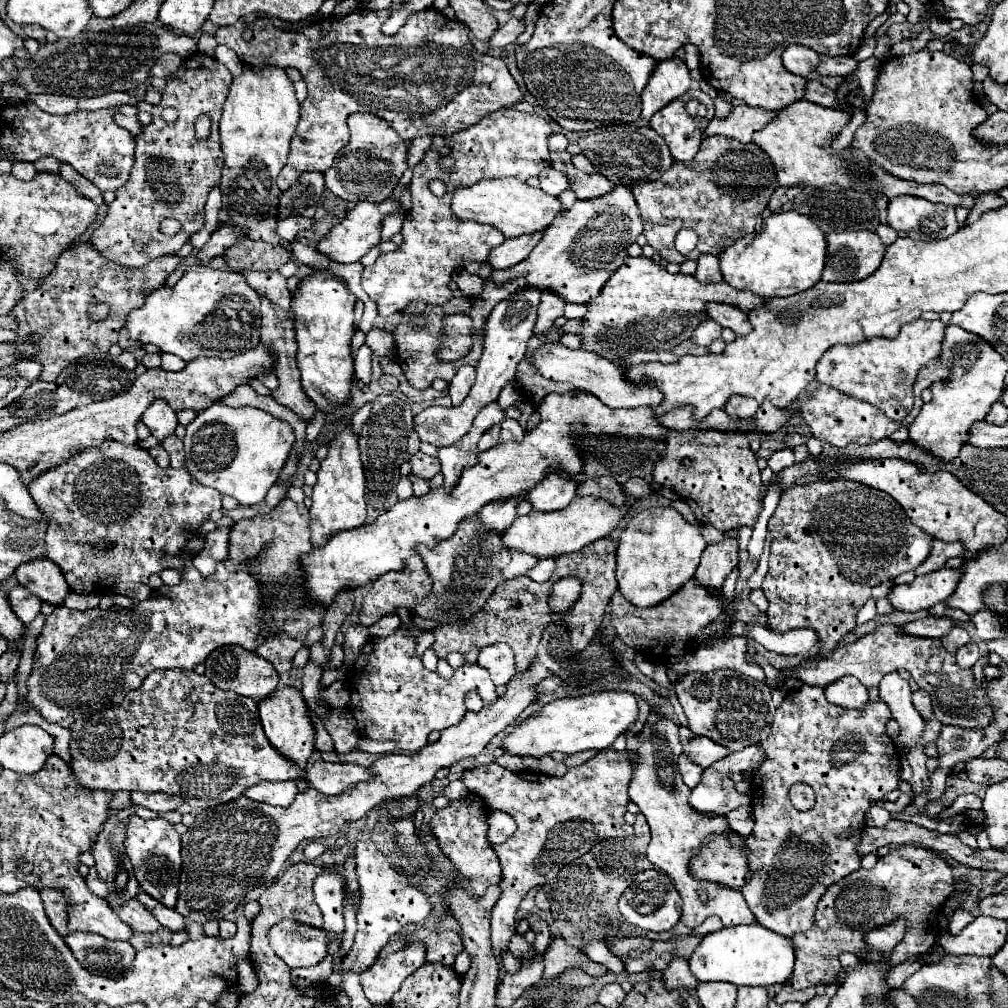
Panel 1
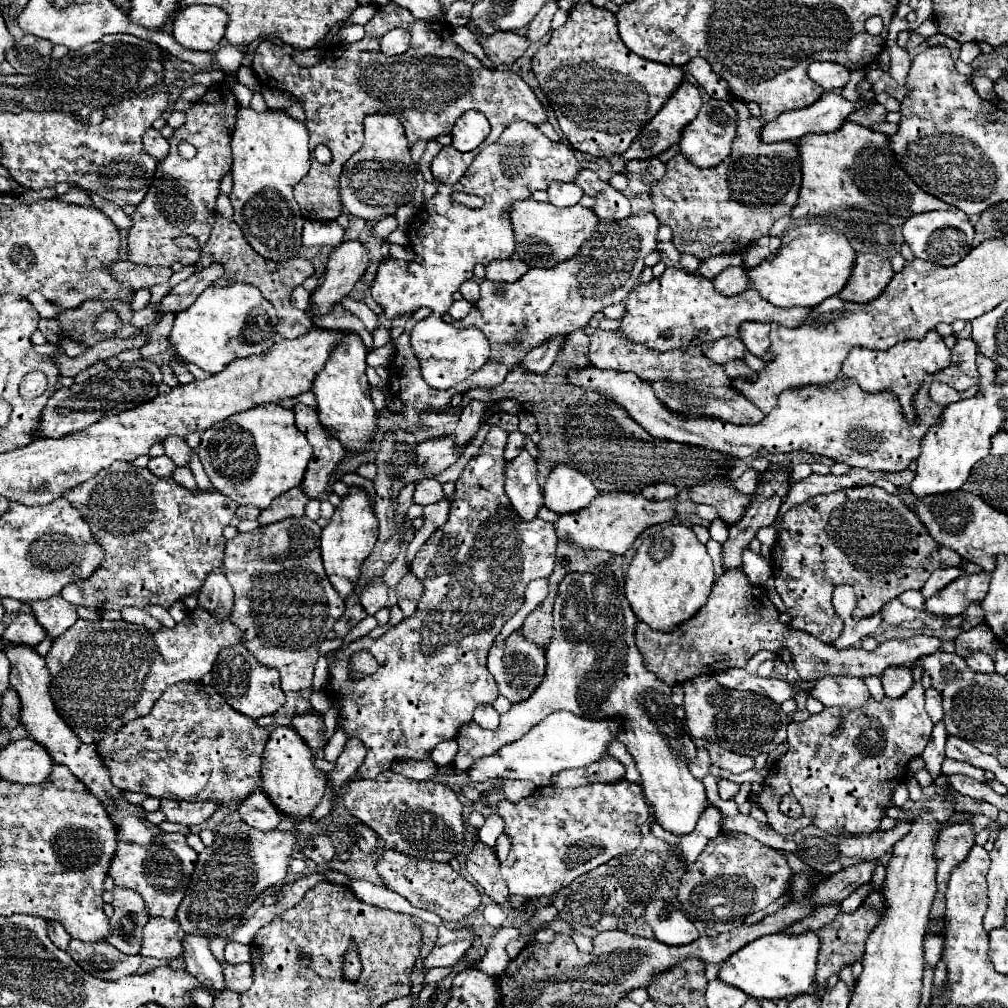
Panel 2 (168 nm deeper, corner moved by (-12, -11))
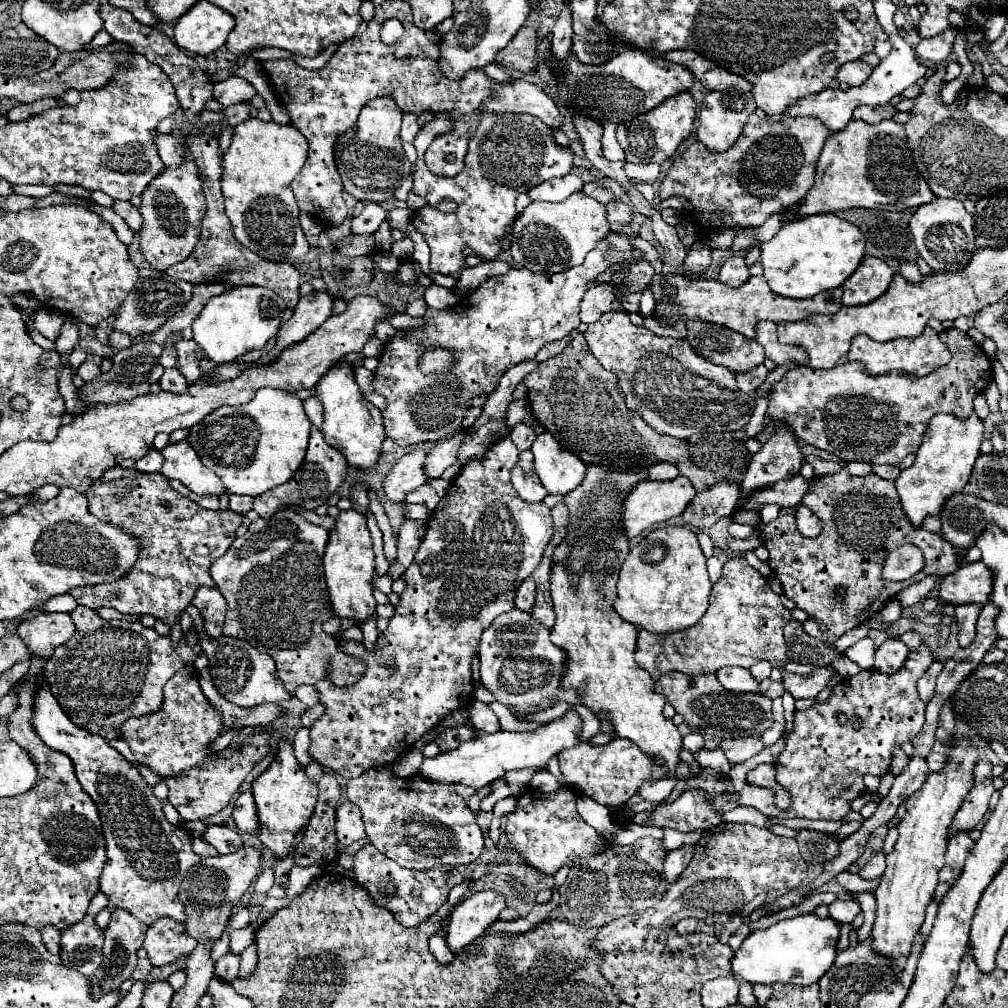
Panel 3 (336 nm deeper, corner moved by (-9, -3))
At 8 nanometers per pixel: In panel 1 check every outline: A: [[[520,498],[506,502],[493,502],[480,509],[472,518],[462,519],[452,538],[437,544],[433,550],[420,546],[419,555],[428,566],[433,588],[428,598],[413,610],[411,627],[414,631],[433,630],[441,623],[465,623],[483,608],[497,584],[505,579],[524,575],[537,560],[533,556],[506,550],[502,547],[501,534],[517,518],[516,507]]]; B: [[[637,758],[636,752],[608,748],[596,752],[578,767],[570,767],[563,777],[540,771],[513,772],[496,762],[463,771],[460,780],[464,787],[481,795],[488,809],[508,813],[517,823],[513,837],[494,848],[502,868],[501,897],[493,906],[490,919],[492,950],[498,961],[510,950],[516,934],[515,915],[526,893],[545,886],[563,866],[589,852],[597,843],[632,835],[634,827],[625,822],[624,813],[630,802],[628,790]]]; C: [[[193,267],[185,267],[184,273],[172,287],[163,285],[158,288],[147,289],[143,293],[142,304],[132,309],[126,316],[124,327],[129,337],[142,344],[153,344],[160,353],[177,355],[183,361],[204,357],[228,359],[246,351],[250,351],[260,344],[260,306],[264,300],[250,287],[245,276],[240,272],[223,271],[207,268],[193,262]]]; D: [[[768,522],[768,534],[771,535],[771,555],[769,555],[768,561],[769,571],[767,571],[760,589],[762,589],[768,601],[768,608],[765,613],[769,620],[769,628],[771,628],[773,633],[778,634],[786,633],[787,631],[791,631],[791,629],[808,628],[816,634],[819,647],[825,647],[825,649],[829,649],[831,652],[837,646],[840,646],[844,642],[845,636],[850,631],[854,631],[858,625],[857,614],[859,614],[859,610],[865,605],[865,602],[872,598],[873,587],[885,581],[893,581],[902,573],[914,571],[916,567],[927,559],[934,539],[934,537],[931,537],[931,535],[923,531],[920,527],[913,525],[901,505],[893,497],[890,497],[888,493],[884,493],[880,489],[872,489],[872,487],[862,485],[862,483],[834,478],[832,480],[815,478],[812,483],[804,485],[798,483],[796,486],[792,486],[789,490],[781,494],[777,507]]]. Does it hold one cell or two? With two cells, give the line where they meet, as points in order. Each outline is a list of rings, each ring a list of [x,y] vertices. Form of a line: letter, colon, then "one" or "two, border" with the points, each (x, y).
A: two, border (477, 514), (477, 522), (484, 529), (500, 534)
B: one
C: one
D: one

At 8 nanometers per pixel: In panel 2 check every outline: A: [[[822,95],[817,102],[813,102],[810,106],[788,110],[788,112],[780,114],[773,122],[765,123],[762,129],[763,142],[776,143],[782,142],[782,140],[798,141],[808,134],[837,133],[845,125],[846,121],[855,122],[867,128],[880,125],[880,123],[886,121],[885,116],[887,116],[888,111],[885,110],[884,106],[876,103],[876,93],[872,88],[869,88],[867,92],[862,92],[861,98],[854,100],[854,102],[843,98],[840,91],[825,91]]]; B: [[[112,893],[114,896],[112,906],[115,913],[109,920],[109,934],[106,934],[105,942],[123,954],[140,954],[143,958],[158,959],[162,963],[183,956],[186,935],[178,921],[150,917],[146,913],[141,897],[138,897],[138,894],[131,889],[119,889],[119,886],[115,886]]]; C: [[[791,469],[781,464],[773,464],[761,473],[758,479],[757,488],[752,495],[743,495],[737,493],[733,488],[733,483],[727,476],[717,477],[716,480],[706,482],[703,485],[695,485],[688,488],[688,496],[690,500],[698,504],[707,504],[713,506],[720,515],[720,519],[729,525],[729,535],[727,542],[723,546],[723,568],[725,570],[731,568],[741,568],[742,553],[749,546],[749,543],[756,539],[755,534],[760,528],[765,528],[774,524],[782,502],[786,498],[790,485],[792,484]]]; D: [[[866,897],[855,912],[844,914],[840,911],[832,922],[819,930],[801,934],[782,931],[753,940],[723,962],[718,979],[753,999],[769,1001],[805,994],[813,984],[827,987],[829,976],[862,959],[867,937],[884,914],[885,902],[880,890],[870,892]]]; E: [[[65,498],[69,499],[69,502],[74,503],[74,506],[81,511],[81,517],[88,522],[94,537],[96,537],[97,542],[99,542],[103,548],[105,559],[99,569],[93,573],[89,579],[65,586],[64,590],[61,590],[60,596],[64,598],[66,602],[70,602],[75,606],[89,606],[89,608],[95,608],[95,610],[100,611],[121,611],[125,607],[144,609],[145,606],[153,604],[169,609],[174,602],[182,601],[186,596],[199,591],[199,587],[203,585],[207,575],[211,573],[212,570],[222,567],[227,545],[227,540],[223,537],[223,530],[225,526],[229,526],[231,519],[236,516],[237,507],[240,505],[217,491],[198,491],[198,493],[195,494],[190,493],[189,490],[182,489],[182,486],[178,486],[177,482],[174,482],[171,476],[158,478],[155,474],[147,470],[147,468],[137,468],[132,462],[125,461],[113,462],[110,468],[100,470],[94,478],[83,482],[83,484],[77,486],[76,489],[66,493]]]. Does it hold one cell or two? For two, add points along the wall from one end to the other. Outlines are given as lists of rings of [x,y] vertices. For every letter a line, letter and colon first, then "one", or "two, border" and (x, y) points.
A: two, border (876, 103), (855, 109), (847, 117), (848, 120)
B: two, border (150, 917), (143, 926), (140, 953)
C: two, border (752, 494), (753, 497), (740, 517), (729, 525)
D: two, border (816, 930), (821, 941), (817, 953), (816, 983)
E: one

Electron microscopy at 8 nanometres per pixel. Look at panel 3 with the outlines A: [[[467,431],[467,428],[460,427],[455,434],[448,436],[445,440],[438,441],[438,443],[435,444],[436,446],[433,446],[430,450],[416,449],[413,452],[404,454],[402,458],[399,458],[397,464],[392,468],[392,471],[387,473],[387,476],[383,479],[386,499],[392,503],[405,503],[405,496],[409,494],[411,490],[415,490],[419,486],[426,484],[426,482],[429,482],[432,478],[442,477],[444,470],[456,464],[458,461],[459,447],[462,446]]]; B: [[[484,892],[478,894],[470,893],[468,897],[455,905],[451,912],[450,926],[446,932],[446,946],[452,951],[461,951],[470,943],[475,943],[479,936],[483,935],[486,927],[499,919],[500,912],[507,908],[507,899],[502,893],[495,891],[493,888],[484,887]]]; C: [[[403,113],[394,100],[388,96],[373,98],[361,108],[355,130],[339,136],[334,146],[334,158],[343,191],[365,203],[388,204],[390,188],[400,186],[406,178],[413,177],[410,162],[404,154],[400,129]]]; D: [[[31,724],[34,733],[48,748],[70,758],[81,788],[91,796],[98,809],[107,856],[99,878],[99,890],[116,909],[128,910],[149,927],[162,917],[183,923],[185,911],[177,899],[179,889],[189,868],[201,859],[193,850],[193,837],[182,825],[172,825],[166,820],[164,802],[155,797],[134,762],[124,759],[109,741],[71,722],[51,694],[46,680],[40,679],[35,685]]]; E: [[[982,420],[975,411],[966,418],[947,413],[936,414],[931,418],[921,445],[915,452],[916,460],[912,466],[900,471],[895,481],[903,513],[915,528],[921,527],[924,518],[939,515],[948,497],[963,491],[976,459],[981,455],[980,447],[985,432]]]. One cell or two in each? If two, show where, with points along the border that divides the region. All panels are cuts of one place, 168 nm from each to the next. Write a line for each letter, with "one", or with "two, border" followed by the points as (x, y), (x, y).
A: two, border (429, 450), (423, 464), (424, 475), (429, 480)
B: one
C: one
D: one
E: one

